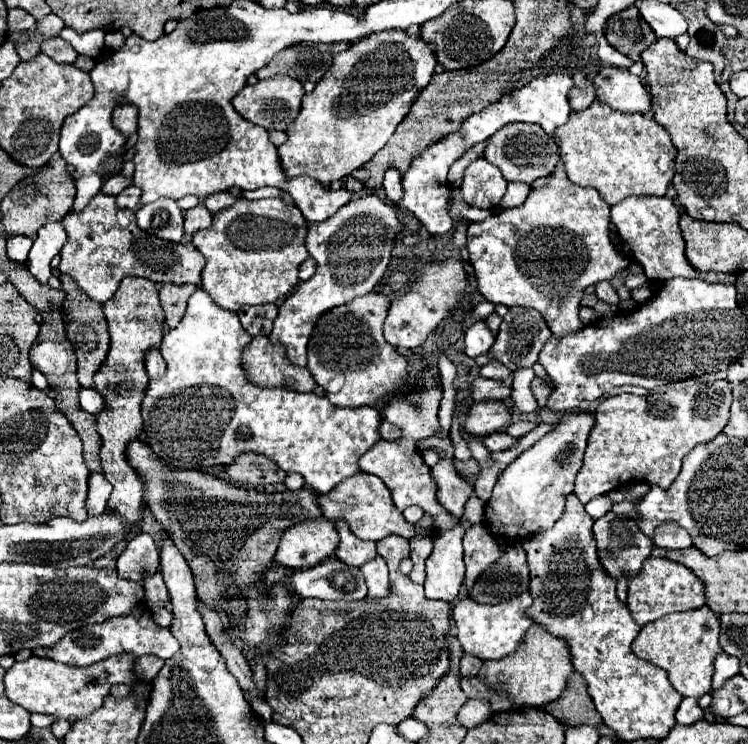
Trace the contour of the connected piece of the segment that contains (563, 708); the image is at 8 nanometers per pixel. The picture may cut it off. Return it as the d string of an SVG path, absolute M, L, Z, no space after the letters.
M572 674L564 694L558 700L554 700L552 704L546 704L544 710L548 710L554 718L564 718L564 722L568 722L568 726L580 726L580 724L598 726L598 724L602 724L602 718L596 712L594 702L588 696L586 682L580 674Z

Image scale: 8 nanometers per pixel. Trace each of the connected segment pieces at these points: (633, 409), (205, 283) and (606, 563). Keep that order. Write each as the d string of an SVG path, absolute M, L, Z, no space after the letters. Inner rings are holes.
M728 380L669 388L662 394L618 394L596 408L596 426L588 436L584 464L576 476L574 494L582 504L598 494L624 488L632 482L648 482L668 488L680 472L682 458L700 442L714 440L728 424L732 386Z
M280 198L236 200L230 208L224 208L212 216L212 226L208 230L198 230L192 236L192 244L206 258L206 266L202 270L202 288L220 308L232 312L244 304L274 304L282 300L298 284L298 268L308 258L304 236L306 220L296 206L284 204Z
M608 512L594 522L594 538L598 542L598 558L600 558L602 566L606 568L606 572L614 578L620 578L622 574L626 574L626 576L638 574L638 570L642 568L642 562L650 556L650 552L654 548L652 538L642 534L642 530L638 528L636 522L632 522L626 516L620 518L614 512Z

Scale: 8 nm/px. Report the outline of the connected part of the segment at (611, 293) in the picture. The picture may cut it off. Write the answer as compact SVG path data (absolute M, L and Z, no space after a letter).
M606 280L596 284L596 296L598 296L600 302L606 302L606 304L616 304L616 302L618 302L616 290L614 290Z

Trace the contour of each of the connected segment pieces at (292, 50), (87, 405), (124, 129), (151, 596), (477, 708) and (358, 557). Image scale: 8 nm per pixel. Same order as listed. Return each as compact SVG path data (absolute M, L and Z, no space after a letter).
M302 42L276 54L276 58L268 66L256 72L256 78L264 80L274 74L288 74L300 82L304 80L318 82L328 72L332 64L332 56L338 52L344 52L346 48L348 48L346 42L338 42L338 44Z
M80 390L80 406L86 410L86 412L90 412L90 414L98 414L100 410L104 410L104 398L102 398L102 394L100 392L96 392L96 390Z
M122 104L122 106L116 106L114 110L114 128L120 130L120 134L124 134L126 138L130 138L132 134L136 134L136 120L138 120L138 112L136 112L136 106L132 104Z
M160 572L144 578L144 584L142 586L146 590L146 602L150 606L164 606L170 600L168 598L168 590L166 590L166 586L162 582L162 574Z
M468 700L458 712L458 720L466 728L474 728L486 722L490 716L492 716L492 708L488 706L488 702L480 702L480 700Z
M344 521L334 522L338 534L340 534L340 544L334 552L334 556L342 562L346 562L348 566L362 566L364 562L372 560L376 556L376 544L374 542L366 542L356 538L350 530L348 524Z

